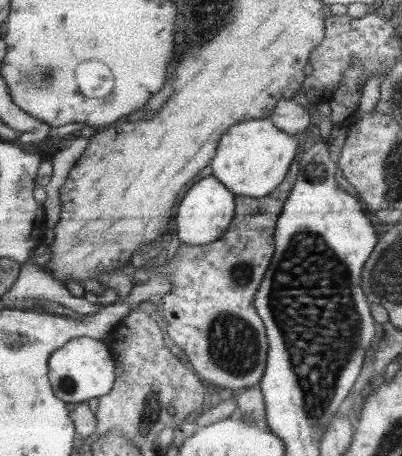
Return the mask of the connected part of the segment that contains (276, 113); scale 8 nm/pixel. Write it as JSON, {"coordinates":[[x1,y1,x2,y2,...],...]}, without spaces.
{"coordinates":[[301,96,280,100,269,117,278,129,296,135,308,133,307,127,313,119,308,110,304,108,304,100]]}

